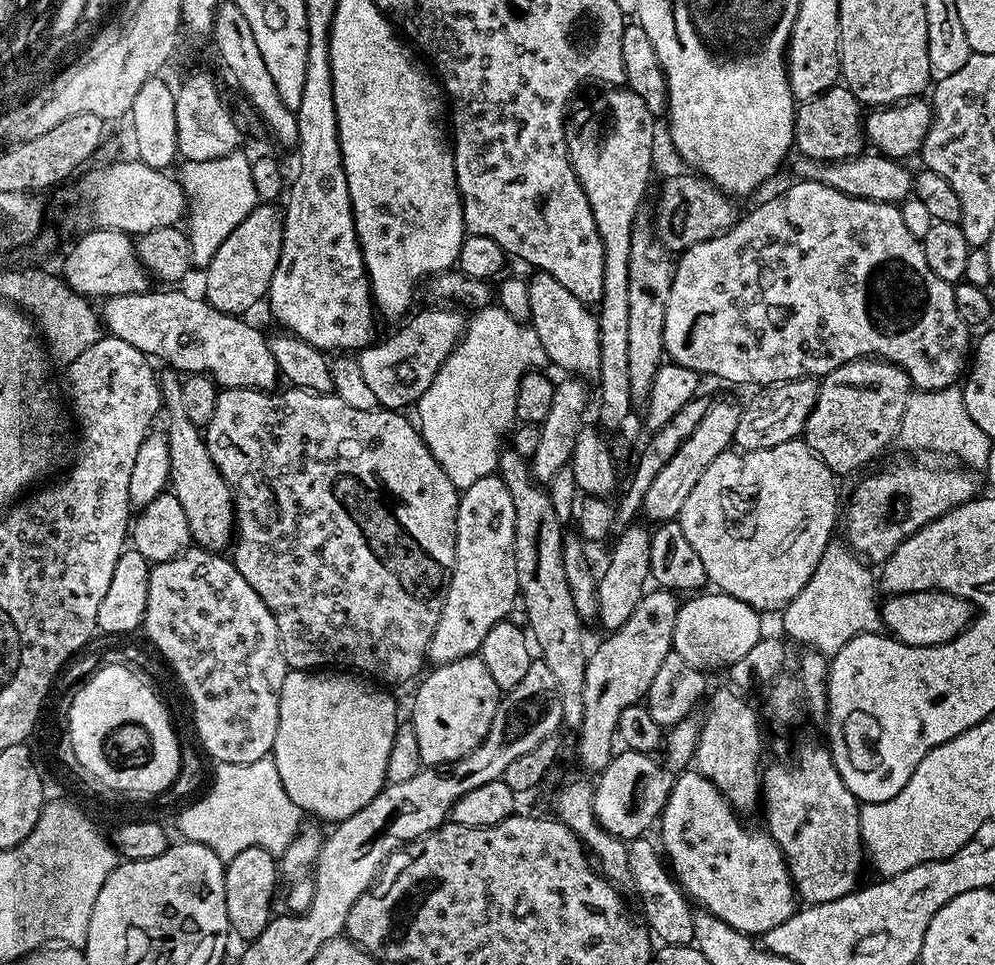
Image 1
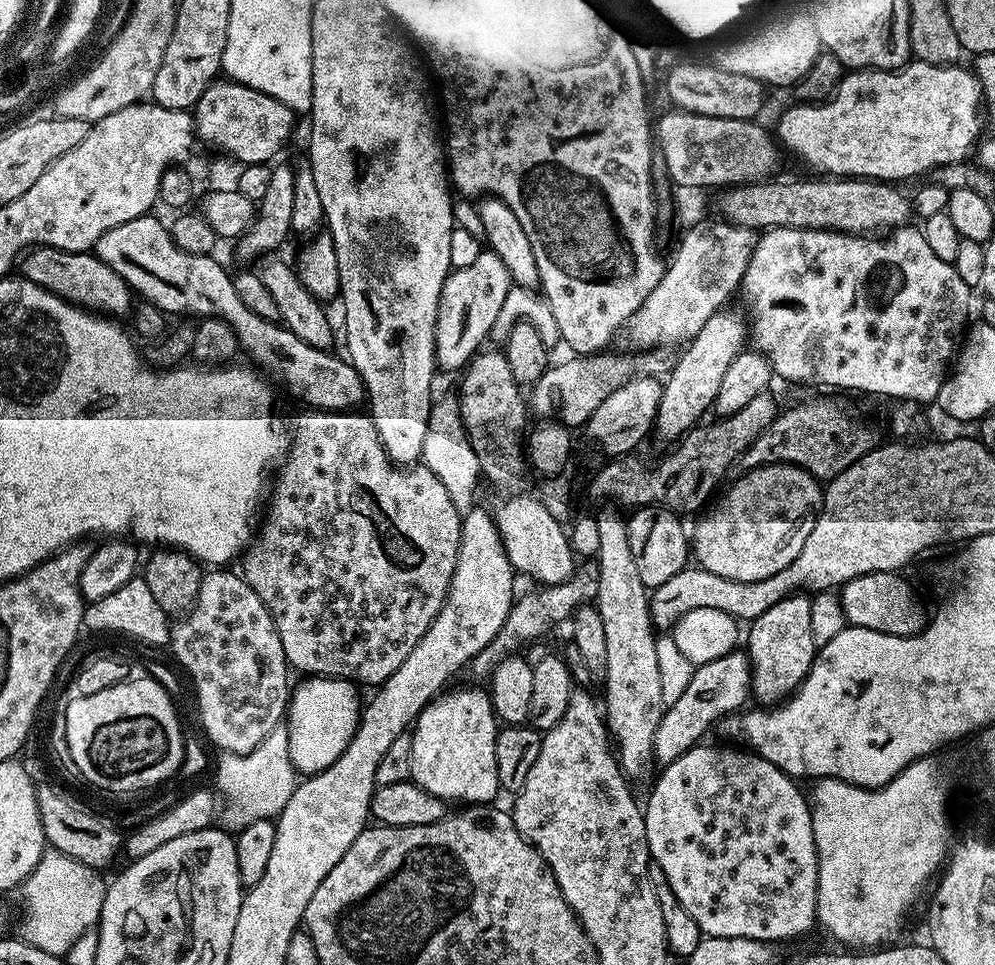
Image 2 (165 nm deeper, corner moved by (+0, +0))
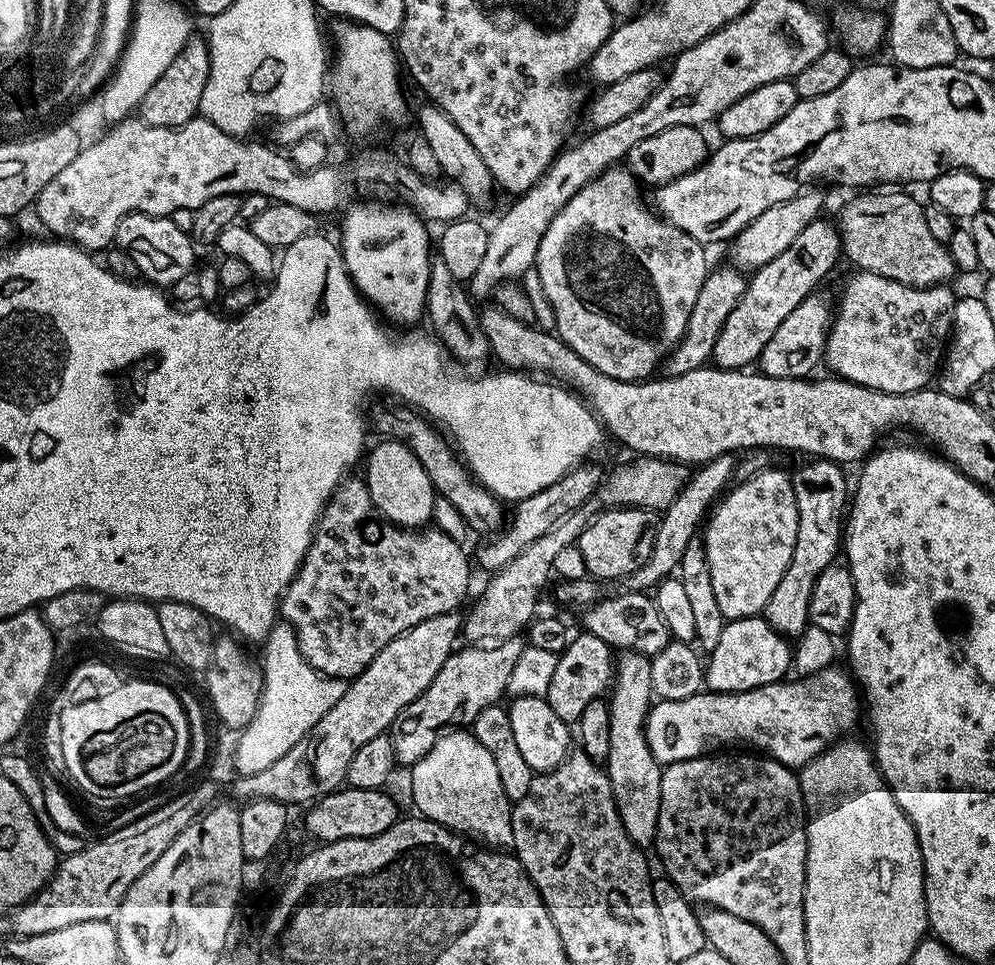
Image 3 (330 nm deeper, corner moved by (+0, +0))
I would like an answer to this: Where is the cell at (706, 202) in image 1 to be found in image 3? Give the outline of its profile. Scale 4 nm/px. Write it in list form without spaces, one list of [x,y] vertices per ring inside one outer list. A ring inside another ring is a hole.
[[[868,190],[865,196],[856,196],[844,209],[840,212],[840,220],[838,219],[838,231],[840,234],[840,246],[843,255],[848,256],[848,260],[852,264],[857,264],[855,267],[861,272],[873,272],[882,278],[890,278],[894,282],[902,282],[911,288],[934,288],[944,286],[949,283],[948,279],[952,275],[957,275],[958,269],[952,260],[951,254],[948,252],[948,246],[942,242],[938,242],[938,238],[934,238],[934,234],[930,234],[930,229],[926,227],[926,218],[924,217],[924,204],[921,201],[916,201],[914,197],[907,196],[904,192],[872,192],[876,190]]]

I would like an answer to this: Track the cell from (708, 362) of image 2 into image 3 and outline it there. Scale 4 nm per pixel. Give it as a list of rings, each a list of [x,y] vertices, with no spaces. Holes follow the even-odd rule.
[[[817,218],[814,222],[810,222],[810,226],[806,226],[806,230],[802,230],[802,234],[798,234],[798,238],[794,238],[794,242],[790,242],[789,248],[782,250],[782,254],[778,254],[778,258],[766,262],[766,266],[757,268],[751,273],[744,297],[738,302],[738,306],[734,306],[734,310],[730,310],[730,318],[726,318],[726,322],[718,334],[718,342],[712,351],[715,367],[744,370],[755,365],[760,359],[766,342],[770,342],[770,338],[774,338],[774,330],[778,330],[778,326],[782,326],[782,322],[786,322],[790,310],[794,310],[794,306],[798,306],[807,296],[813,295],[819,289],[816,287],[827,278],[828,271],[836,264],[836,259],[841,259],[842,256],[837,225],[833,221],[831,224],[830,221],[824,219]]]

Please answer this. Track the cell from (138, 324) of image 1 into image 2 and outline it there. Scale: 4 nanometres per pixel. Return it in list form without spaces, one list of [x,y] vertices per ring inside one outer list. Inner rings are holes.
[[[29,248],[18,261],[18,272],[23,279],[34,282],[42,290],[62,298],[67,304],[75,304],[93,314],[109,318],[121,318],[133,311],[134,293],[125,280],[110,266],[99,260],[91,251],[67,252],[57,248]]]

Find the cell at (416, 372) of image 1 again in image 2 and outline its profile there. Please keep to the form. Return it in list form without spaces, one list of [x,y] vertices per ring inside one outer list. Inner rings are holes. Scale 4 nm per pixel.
[[[482,250],[474,266],[449,271],[440,295],[440,309],[436,315],[436,362],[441,369],[459,373],[473,356],[481,351],[484,339],[492,336],[506,294],[514,285],[502,258],[491,250]]]

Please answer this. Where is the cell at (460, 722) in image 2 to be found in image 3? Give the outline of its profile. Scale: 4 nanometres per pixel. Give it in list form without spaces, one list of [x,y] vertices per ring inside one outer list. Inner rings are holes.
[[[445,731],[432,749],[411,765],[410,772],[412,800],[423,819],[433,820],[435,824],[469,837],[477,836],[472,838],[485,840],[480,842],[496,850],[511,845],[512,804],[502,790],[502,778],[498,778],[498,766],[494,766],[490,750],[486,750],[471,731]]]

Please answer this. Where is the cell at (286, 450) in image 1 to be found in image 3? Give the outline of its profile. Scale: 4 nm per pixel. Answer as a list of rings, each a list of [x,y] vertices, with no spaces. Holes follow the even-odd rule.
[[[348,478],[341,482],[332,493],[332,497],[328,499],[328,503],[325,504],[324,511],[320,513],[320,519],[316,521],[316,531],[312,534],[312,541],[306,550],[304,560],[300,564],[299,570],[296,571],[294,579],[288,583],[288,589],[284,591],[278,609],[283,623],[288,624],[294,630],[298,650],[305,662],[316,672],[345,682],[351,682],[360,676],[374,661],[378,652],[392,639],[402,635],[403,632],[410,631],[412,627],[418,626],[420,622],[425,622],[427,619],[434,618],[435,615],[457,611],[460,608],[459,604],[464,600],[464,595],[468,592],[468,556],[464,553],[463,546],[454,537],[439,532],[438,529],[432,528],[433,526],[424,526],[419,530],[413,530],[401,528],[399,524],[385,520],[370,498],[367,483],[363,479],[351,479]]]

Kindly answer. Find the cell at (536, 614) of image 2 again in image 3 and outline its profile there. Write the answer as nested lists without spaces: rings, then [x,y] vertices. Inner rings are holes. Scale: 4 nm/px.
[[[512,637],[495,646],[464,646],[462,650],[453,651],[432,684],[393,721],[388,735],[392,739],[397,763],[402,766],[416,764],[439,739],[439,731],[449,726],[471,725],[483,709],[499,703],[500,696],[507,693],[510,676],[525,647],[521,637]]]

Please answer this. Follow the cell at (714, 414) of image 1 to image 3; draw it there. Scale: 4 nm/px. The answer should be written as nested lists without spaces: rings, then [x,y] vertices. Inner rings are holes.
[[[821,294],[807,296],[802,303],[790,310],[786,322],[774,330],[774,338],[766,342],[758,361],[758,368],[765,376],[786,378],[787,380],[803,380],[811,377],[819,364],[824,360],[824,344],[828,340],[828,329],[834,319],[834,308]]]

